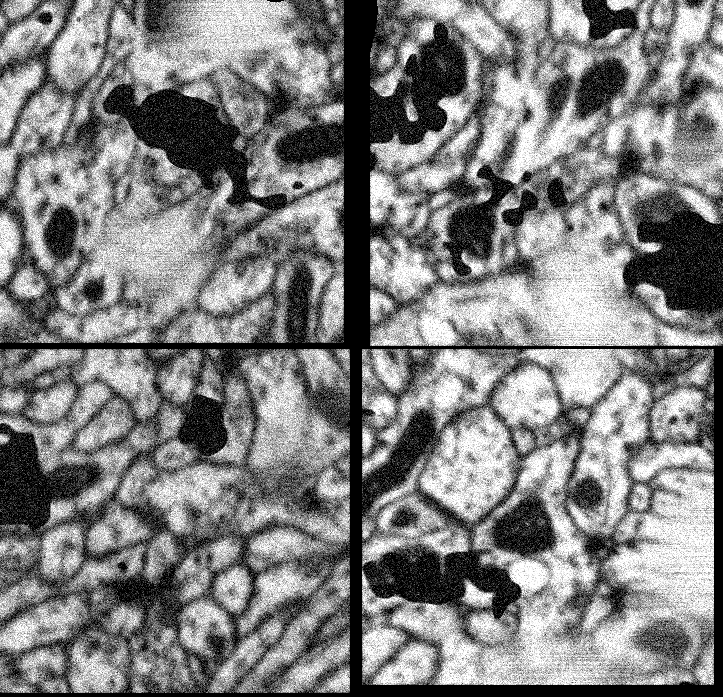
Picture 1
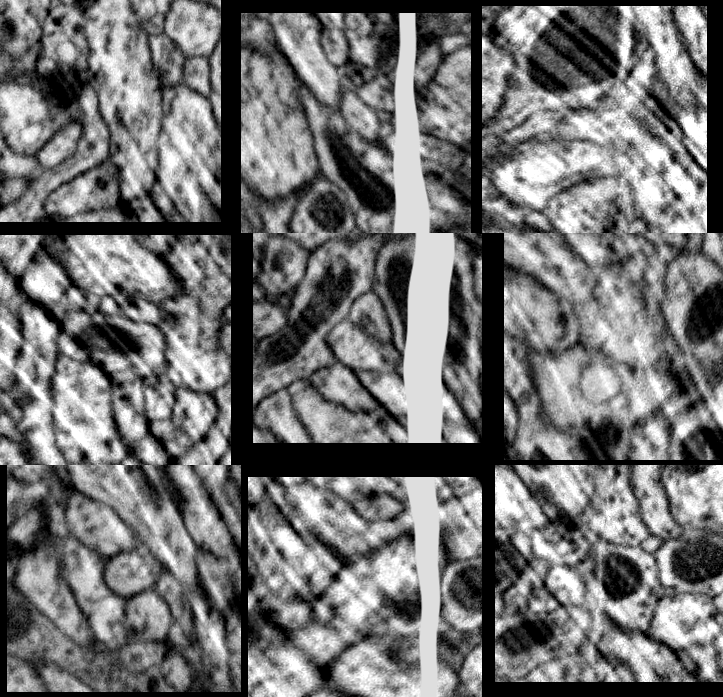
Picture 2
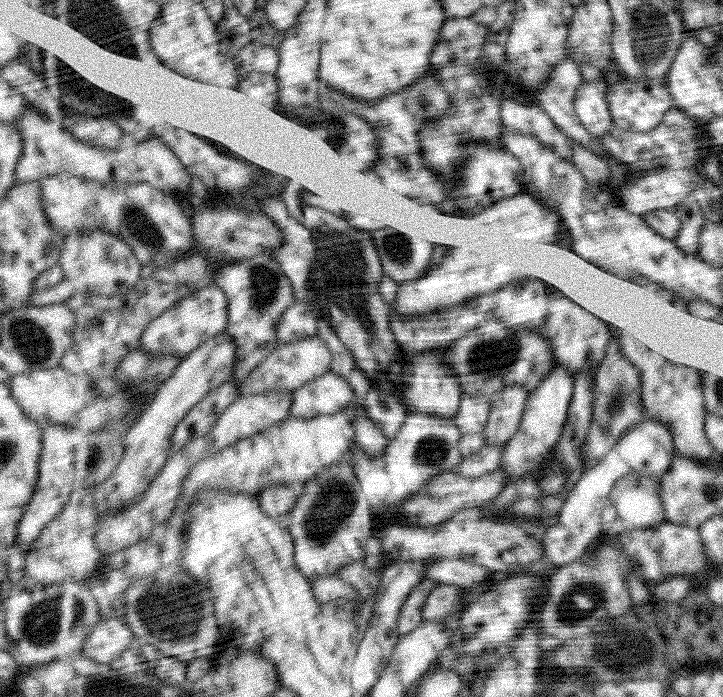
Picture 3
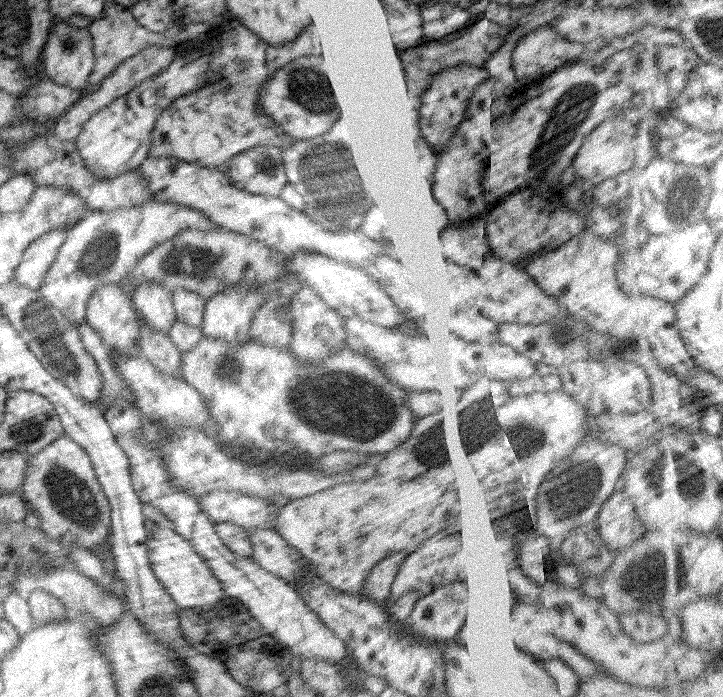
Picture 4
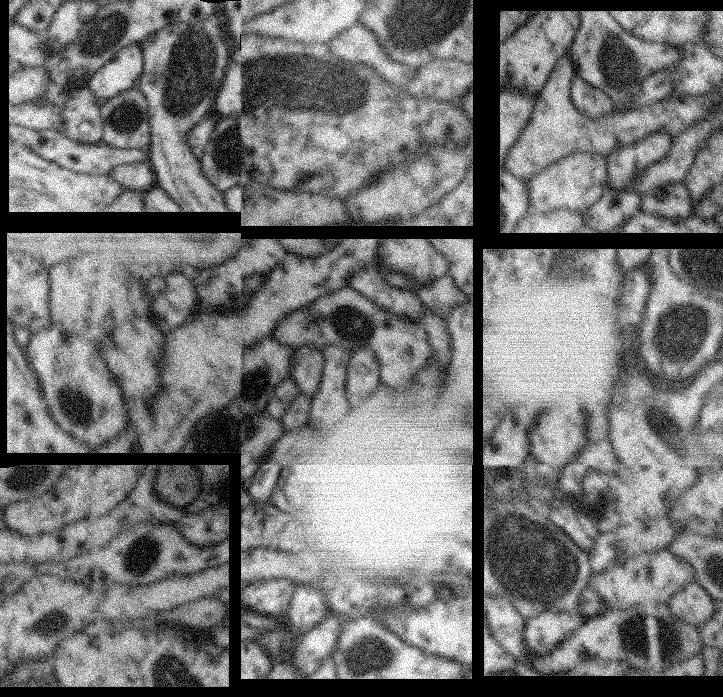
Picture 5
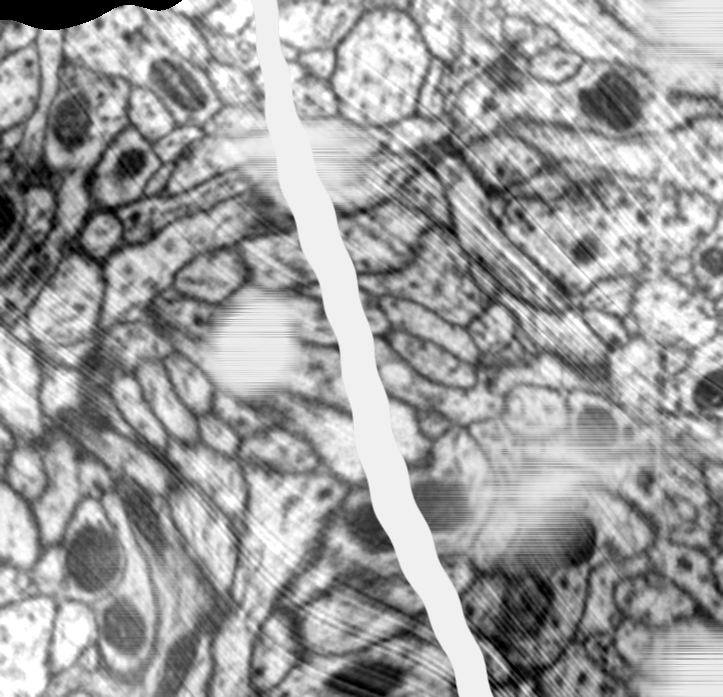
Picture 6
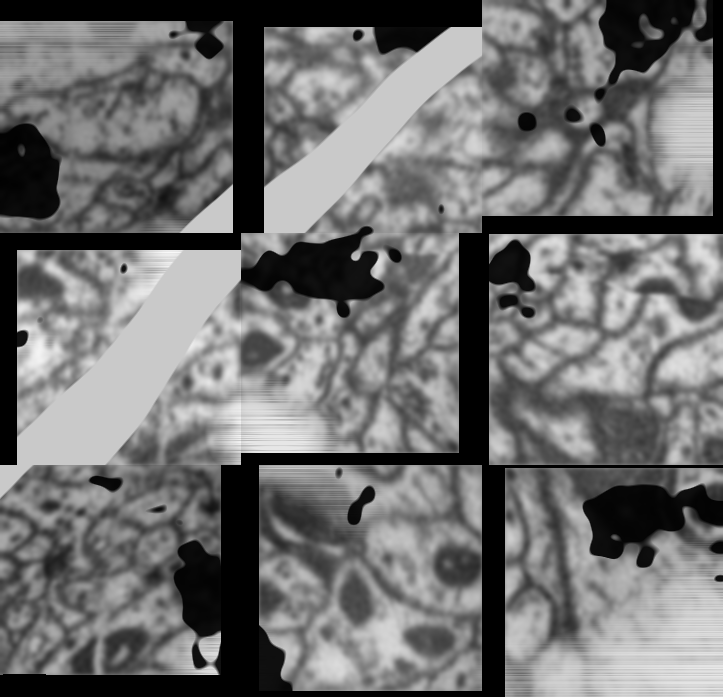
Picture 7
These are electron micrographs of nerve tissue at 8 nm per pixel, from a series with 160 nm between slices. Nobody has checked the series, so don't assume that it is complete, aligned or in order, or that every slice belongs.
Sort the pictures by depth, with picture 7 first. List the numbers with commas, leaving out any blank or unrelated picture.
7, 6, 5, 4, 3, 2, 1

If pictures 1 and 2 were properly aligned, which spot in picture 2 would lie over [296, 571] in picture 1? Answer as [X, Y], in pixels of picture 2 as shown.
[49, 554]

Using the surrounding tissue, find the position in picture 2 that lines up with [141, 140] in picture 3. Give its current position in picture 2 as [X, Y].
[517, 121]

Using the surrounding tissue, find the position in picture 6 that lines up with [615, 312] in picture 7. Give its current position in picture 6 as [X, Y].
[141, 399]

